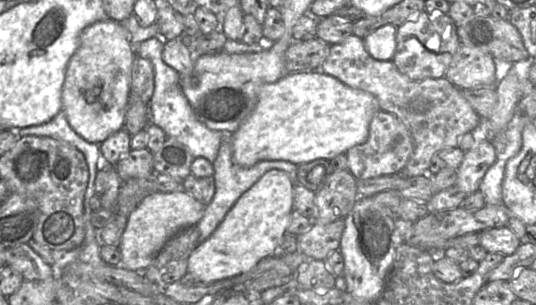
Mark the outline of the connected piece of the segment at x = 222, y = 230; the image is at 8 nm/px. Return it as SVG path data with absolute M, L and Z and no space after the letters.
M279 169L267 171L238 199L212 235L191 253L187 272L192 273L203 283L213 283L244 274L253 269L262 259L273 256L279 249L291 221L295 183L285 171Z

